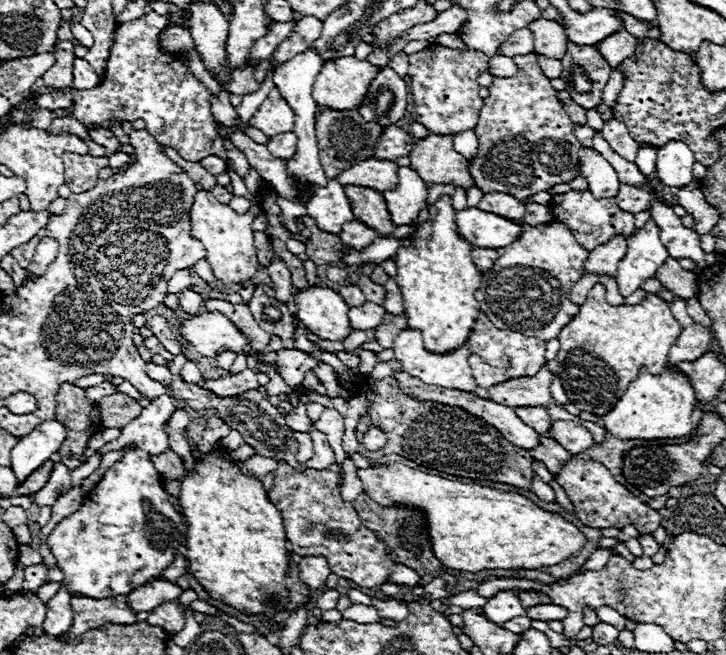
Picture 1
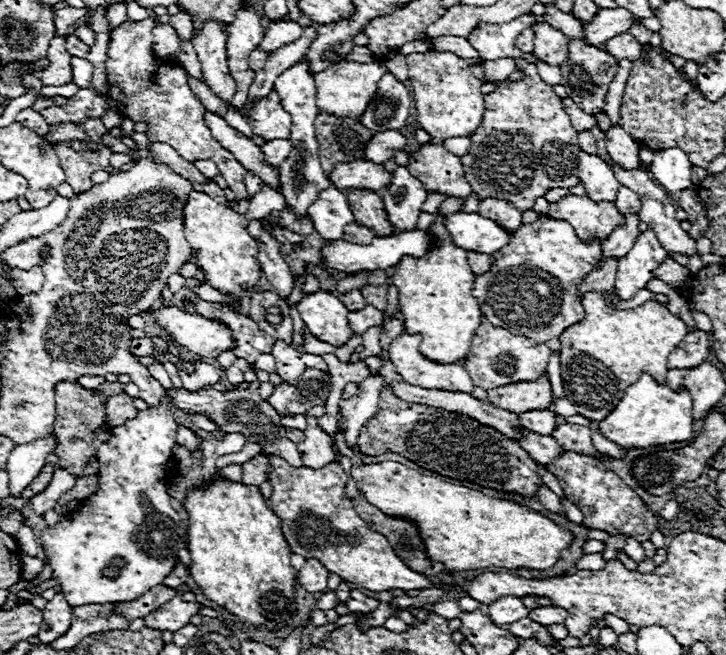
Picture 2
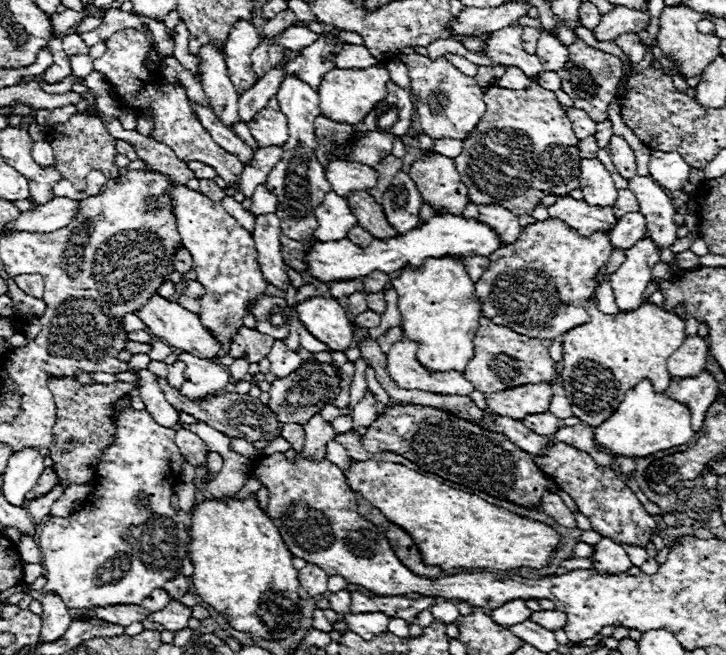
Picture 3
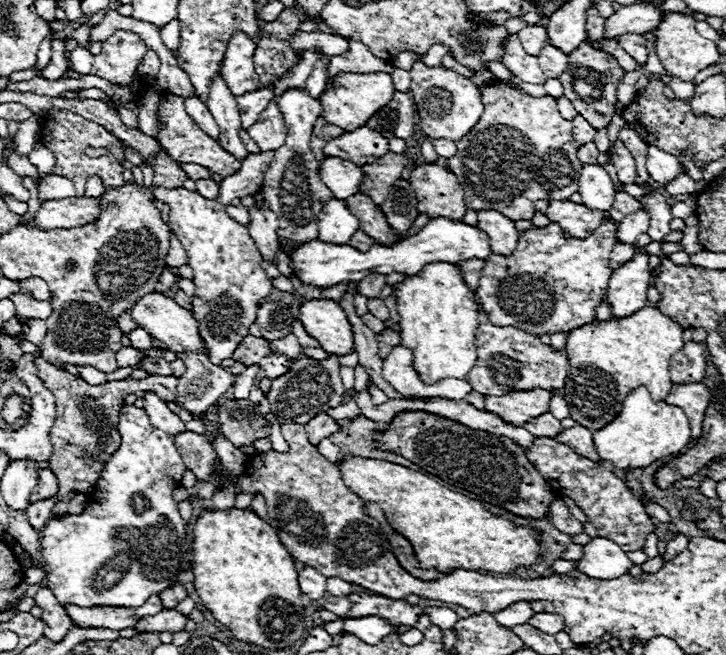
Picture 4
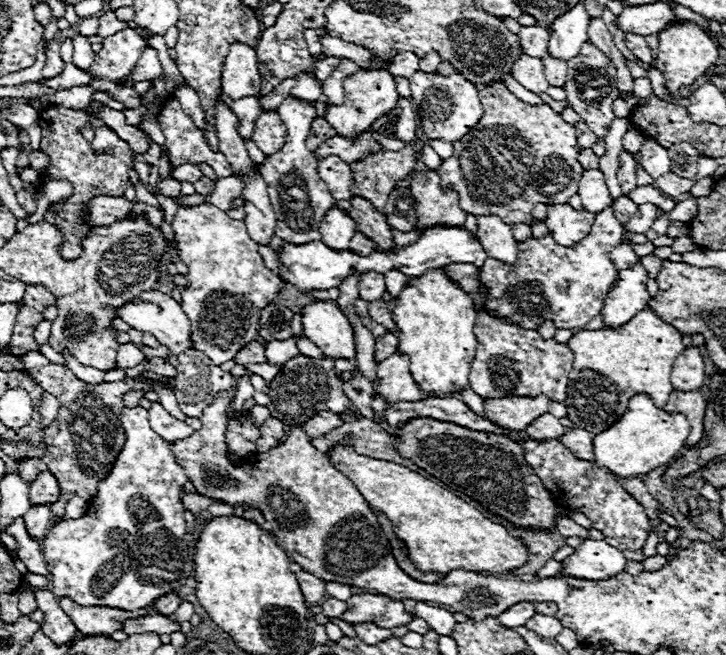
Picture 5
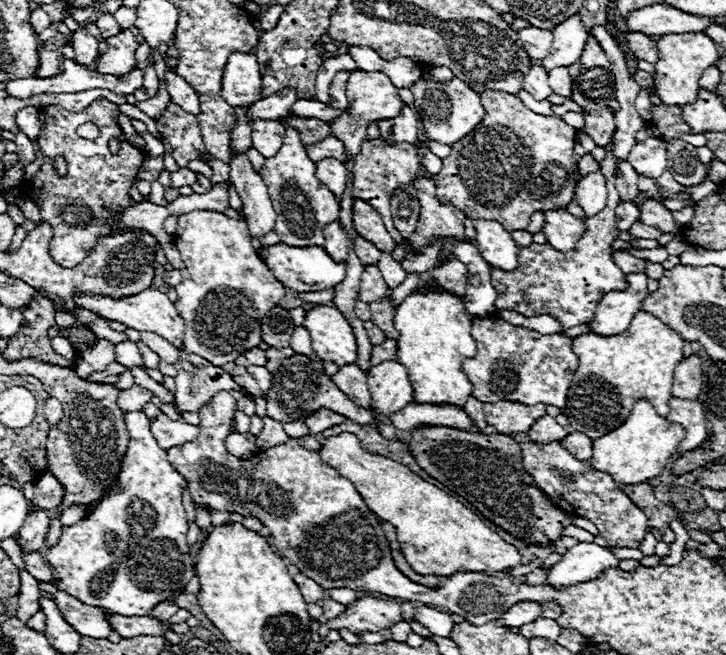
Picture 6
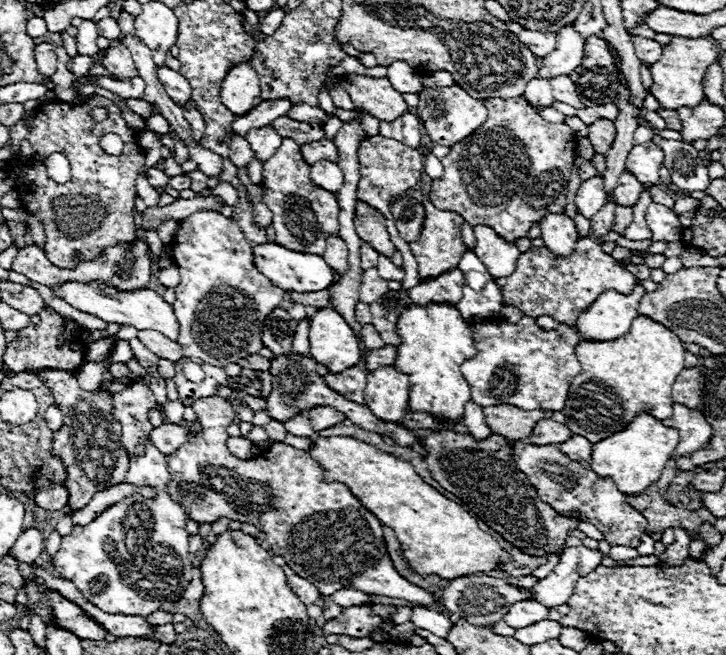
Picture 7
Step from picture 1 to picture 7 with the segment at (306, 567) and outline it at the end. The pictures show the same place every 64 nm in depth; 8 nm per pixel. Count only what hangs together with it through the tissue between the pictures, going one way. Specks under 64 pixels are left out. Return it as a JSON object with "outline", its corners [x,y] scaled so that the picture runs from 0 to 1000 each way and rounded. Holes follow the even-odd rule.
{"outline":[[[394,870],[394,889],[397,889],[399,901],[405,901],[405,907],[410,910],[410,916],[416,916],[416,922],[421,922],[421,925],[433,922],[441,913],[441,907],[433,898],[433,892],[427,892],[424,885],[416,885],[413,879],[408,879],[399,870]]]}

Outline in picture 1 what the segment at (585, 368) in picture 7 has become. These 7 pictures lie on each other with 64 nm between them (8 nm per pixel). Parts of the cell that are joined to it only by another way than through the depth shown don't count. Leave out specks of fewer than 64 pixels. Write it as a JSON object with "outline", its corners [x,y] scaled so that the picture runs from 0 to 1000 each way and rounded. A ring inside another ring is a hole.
{"outline":[[[829,434],[810,446],[799,479],[769,510],[771,534],[766,544],[769,556],[774,556],[769,559],[769,574],[782,611],[796,620],[796,626],[818,635],[832,635],[846,623],[865,586],[879,577],[882,562],[893,562],[895,571],[912,571],[920,534],[939,510],[939,498],[926,482],[923,464],[904,449],[893,446],[890,458],[879,467],[840,467],[832,449]]]}

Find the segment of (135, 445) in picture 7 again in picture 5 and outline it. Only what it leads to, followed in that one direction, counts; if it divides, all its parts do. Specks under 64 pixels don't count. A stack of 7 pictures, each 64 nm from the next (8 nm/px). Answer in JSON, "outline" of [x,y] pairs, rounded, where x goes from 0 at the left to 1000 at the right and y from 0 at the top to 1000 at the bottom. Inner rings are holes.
{"outline":[[[182,595],[182,598],[174,598],[171,605],[168,605],[168,617],[174,620],[174,623],[187,623],[187,620],[193,620],[193,611],[201,605],[201,598],[198,595]]]}

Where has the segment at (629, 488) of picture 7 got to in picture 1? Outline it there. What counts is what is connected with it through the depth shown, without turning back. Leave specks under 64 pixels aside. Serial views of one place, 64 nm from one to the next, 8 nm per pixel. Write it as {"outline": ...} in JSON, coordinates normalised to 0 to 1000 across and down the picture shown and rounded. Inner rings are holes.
{"outline":[[[920,556],[920,565],[909,574],[898,574],[895,568],[884,565],[879,580],[873,580],[860,605],[848,614],[848,620],[829,638],[832,641],[832,653],[846,663],[854,672],[909,672],[909,669],[939,669],[939,666],[953,666],[953,626],[956,626],[959,608],[956,608],[956,592],[948,583],[948,577],[942,571],[926,568],[926,559]]]}

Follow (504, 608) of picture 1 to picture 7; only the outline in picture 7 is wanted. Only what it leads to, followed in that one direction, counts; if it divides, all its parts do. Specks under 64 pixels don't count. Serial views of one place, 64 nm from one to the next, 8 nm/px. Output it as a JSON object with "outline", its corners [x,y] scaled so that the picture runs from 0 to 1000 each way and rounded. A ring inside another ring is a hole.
{"outline":[[[719,916],[713,922],[708,922],[700,937],[694,940],[697,953],[705,959],[722,959],[730,953],[738,953],[744,947],[755,944],[755,928],[738,916]]]}

